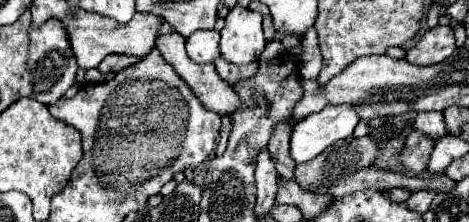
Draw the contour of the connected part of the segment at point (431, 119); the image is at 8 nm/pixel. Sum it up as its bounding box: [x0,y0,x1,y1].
[414,112,446,138]

